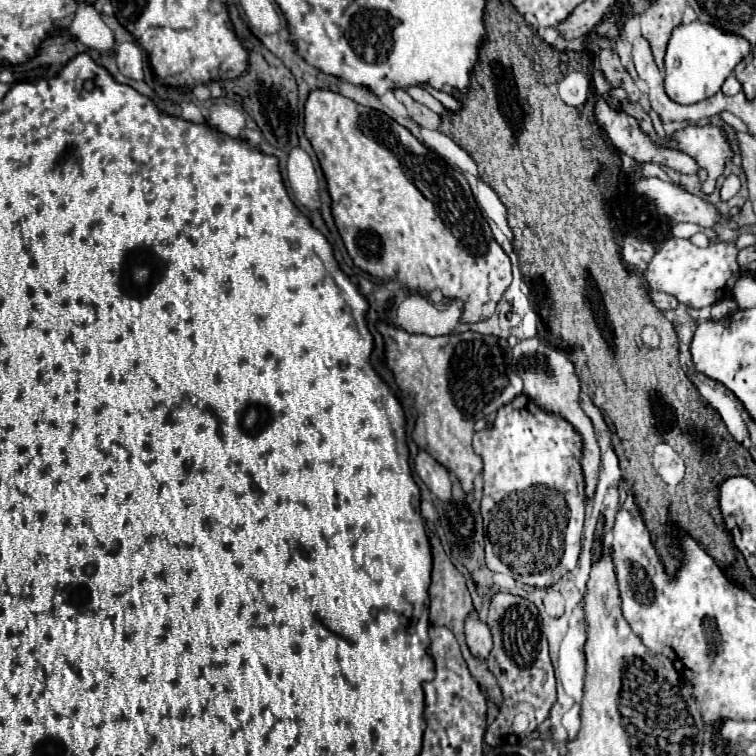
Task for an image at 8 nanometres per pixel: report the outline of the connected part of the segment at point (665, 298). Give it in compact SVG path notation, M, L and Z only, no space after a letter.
M650 293L650 297L652 297L652 303L660 311L666 311L666 309L672 309L672 307L678 305L678 301L672 295L666 295L666 293Z

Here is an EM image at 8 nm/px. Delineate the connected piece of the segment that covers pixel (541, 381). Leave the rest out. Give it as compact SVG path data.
M538 337L534 339L524 339L514 347L514 359L520 371L520 377L524 381L524 395L528 395L538 407L562 415L566 421L570 421L576 431L582 435L584 449L582 449L582 469L584 469L584 479L586 479L586 495L592 497L596 483L598 483L598 473L600 473L600 447L594 435L594 427L590 417L582 411L580 407L580 383L574 373L572 361L558 349L544 345Z

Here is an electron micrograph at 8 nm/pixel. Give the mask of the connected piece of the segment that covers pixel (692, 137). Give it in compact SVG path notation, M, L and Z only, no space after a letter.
M686 127L676 131L672 141L672 149L684 151L690 155L700 167L708 171L708 178L702 185L702 192L710 195L716 188L718 175L724 169L726 159L732 157L732 151L726 143L726 137L720 133L718 127Z

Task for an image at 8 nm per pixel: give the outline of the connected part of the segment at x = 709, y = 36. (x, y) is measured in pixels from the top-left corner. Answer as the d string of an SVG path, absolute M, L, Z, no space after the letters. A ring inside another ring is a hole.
M694 21L690 25L680 25L672 31L666 49L666 93L672 101L680 105L692 105L702 99L712 97L720 91L724 79L734 71L734 67L748 55L750 45L746 39L738 35L726 35L724 31L716 29L714 25L706 25Z

